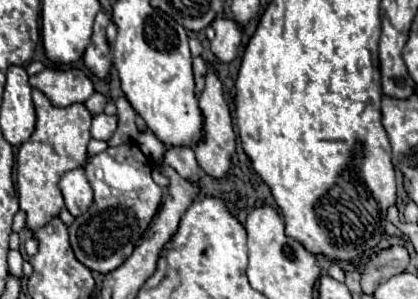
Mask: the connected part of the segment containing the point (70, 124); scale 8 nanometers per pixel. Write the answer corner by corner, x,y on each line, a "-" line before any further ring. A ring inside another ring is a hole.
32,90
32,102
36,108
36,130
28,142
24,142
16,156
18,170
18,198
20,210
26,214
26,228
36,232
46,226
64,208
64,198
58,188
62,174
74,168
82,168
88,160
86,146
90,140
90,112
84,104
72,104
68,108
56,108
40,92

